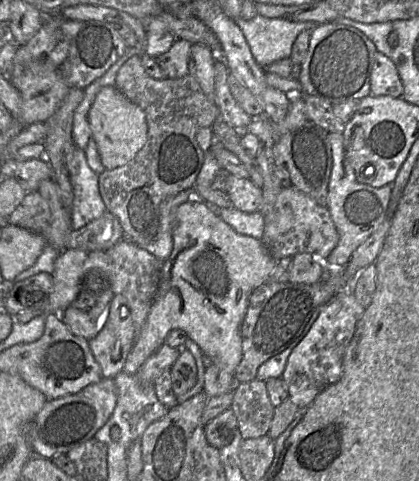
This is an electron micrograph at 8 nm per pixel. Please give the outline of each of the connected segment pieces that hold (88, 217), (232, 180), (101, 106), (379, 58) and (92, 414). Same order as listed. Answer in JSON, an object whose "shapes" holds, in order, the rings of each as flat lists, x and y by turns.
{"shapes":[[[76,146,74,200,71,208,73,230,79,230,106,211,99,191,99,175,88,165,85,150]],[[225,174,225,192,233,206,246,213,260,212,263,206,262,190,250,179]],[[105,86,98,92,89,110,88,120,106,170,113,170,127,164,146,143,145,112,121,93,116,86]],[[376,50,370,76,370,94,374,96,401,97,403,84,395,63]],[[102,377,75,394,57,399,48,399,43,408,28,426,27,439,34,454,52,459,57,454,93,438,95,433,108,421,117,404,117,389,112,378]]]}

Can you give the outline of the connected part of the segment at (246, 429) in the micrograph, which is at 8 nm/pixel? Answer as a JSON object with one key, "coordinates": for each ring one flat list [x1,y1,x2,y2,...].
{"coordinates":[[265,381,236,383,231,405,244,440,267,435,274,415]]}

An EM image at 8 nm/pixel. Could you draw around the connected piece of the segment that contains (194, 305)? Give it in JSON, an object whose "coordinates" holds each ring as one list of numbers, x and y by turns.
{"coordinates":[[201,199,188,200,179,205,173,229,173,250,163,264,156,296,147,320,128,354,124,371,136,374,142,364,165,343,168,333,181,329,201,348,210,363,233,375,243,356,241,325,247,312,249,297,254,289,270,279,271,273,278,266,277,262,262,240,237,233]]}

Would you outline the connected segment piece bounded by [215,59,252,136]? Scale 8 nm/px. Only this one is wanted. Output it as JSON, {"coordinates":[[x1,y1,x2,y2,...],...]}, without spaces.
{"coordinates":[[223,59,215,64,216,104,220,119,237,129,242,136,252,123,252,117,247,114,233,97,228,85,229,68]]}

